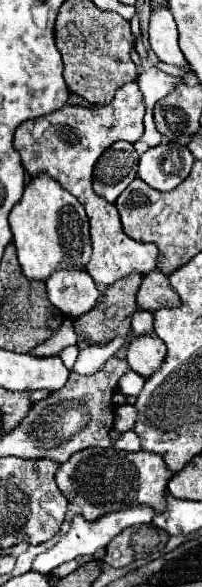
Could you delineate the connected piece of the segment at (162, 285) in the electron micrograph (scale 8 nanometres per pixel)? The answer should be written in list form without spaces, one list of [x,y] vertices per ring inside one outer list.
[[[154,269],[142,277],[142,285],[136,293],[136,303],[144,311],[156,311],[160,307],[180,306],[180,299],[170,287],[168,277],[160,269]]]

